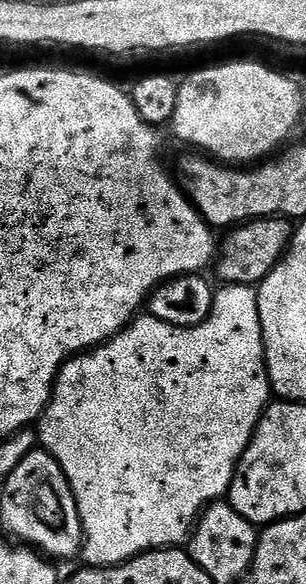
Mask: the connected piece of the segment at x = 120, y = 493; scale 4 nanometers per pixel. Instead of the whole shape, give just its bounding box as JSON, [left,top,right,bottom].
[37,284,273,568]

